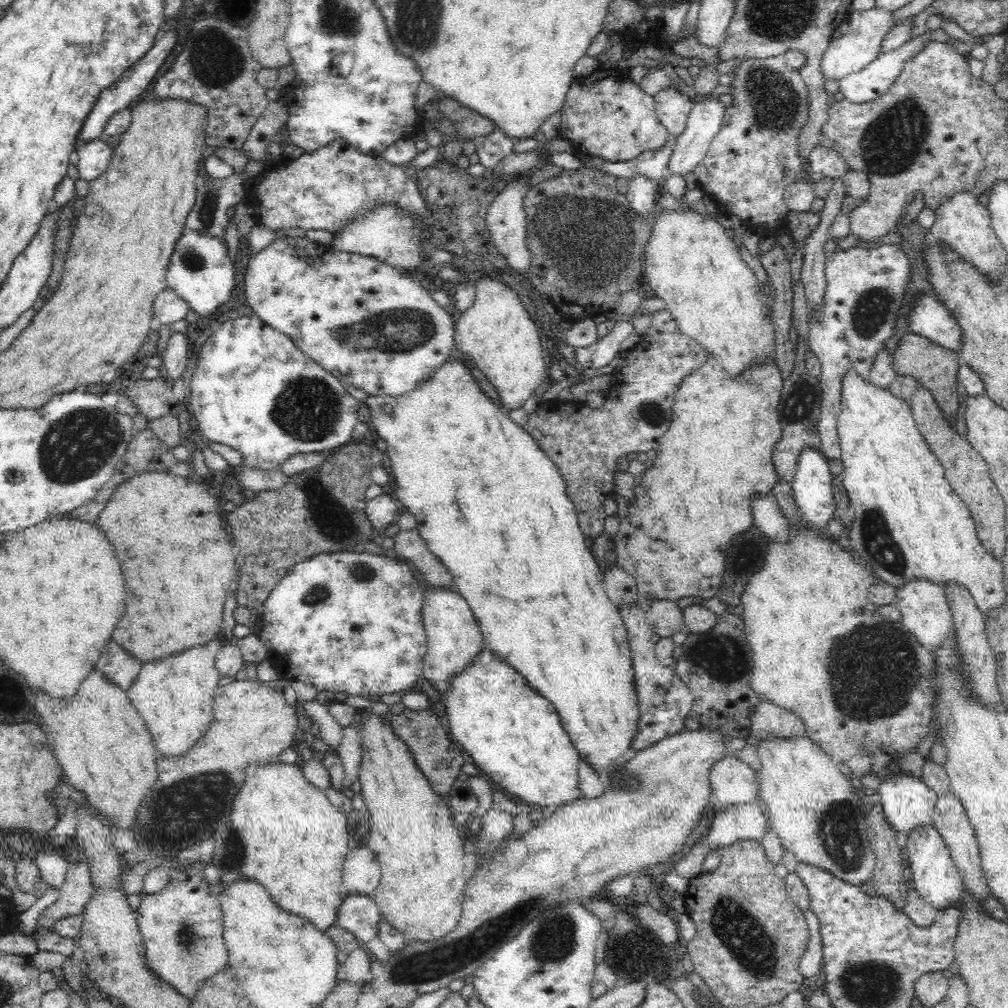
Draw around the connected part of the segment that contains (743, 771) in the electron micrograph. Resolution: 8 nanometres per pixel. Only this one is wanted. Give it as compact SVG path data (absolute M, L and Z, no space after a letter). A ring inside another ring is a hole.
M730 753L719 760L711 768L709 776L715 803L722 807L754 801L759 791L755 771L735 754Z

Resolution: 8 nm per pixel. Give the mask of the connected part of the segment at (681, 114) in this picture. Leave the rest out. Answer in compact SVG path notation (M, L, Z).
M672 88L661 90L653 97L660 124L670 137L676 138L686 128L689 112L693 107L692 101Z

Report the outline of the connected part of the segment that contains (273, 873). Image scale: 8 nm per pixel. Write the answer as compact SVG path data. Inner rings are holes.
M277 760L265 765L257 766L258 770L252 770L254 776L248 776L242 790L236 794L234 798L234 806L232 806L232 814L230 814L230 821L226 826L230 826L230 834L228 838L216 838L216 850L214 850L211 858L211 865L215 866L220 871L219 882L224 886L244 881L256 881L264 886L266 893L270 899L284 911L298 915L300 918L310 921L318 930L326 932L331 926L337 922L338 910L340 910L344 900L348 898L349 893L342 882L343 865L349 850L350 836L348 832L349 817L346 813L339 811L324 795L323 789L317 789L310 784L306 779L300 768L296 765L278 763Z

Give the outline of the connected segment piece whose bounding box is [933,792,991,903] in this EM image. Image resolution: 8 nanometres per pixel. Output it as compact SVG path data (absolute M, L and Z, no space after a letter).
M940 793L937 796L937 803L933 814L933 827L938 830L943 842L946 844L952 856L956 869L961 874L966 892L976 898L979 902L990 898L991 893L987 886L987 880L981 868L979 847L975 838L975 832L970 825L970 821L964 812L964 807L954 793Z

